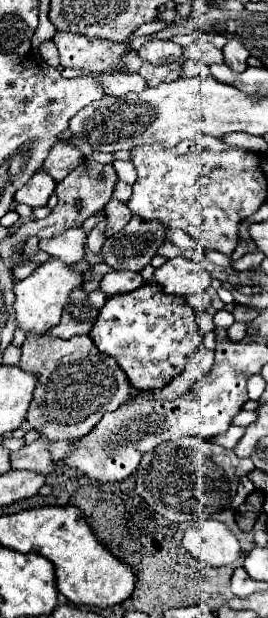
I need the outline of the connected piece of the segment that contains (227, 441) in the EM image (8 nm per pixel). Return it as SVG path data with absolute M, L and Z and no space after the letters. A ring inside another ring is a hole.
M231 425L231 427L227 429L227 433L208 439L208 441L217 445L221 445L221 447L227 447L227 449L231 449L233 445L237 445L237 443L239 443L239 439L243 437L243 433L245 433L245 427Z

